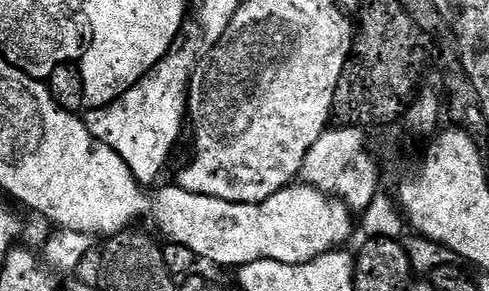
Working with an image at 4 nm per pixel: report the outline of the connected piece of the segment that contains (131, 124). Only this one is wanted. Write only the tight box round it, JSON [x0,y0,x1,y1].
[87,55,194,185]

